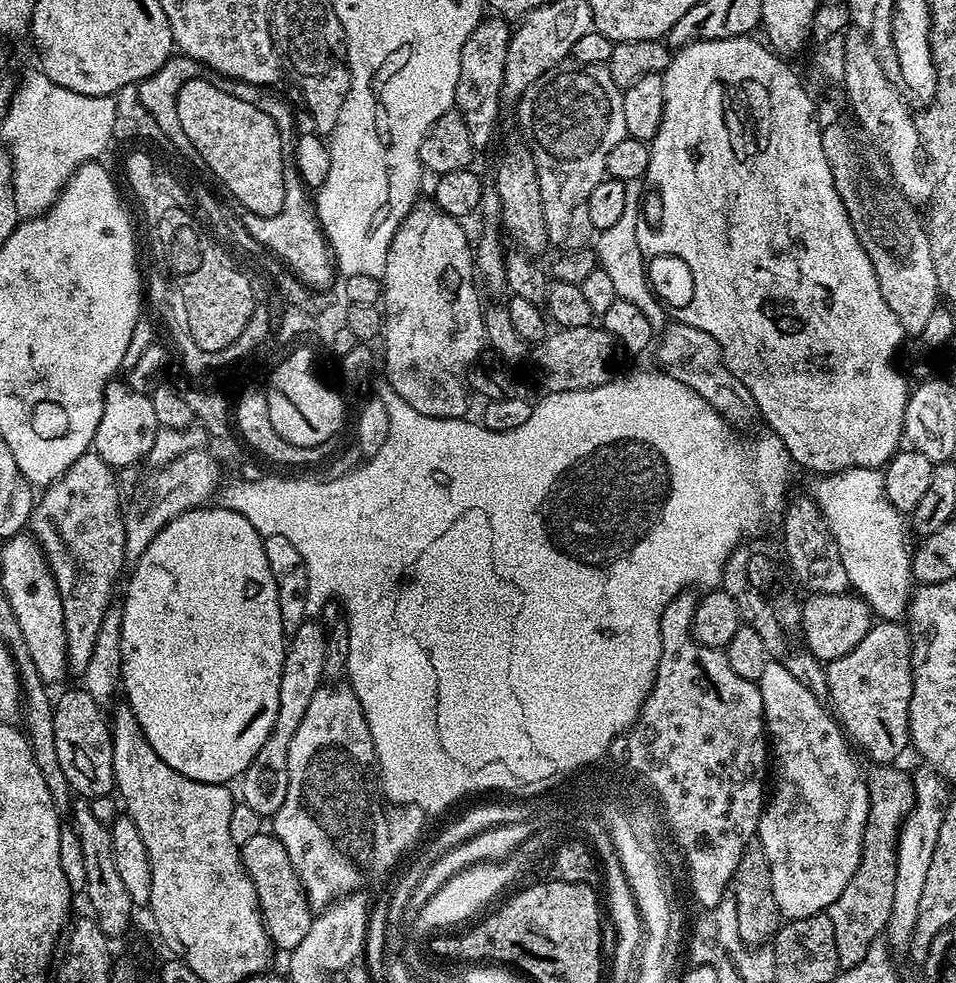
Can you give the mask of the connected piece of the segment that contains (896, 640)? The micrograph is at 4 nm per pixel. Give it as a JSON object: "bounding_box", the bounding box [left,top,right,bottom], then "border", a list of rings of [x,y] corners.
{"bounding_box":[826,622,912,766],"border":[[[876,622],[866,634],[866,638],[862,638],[862,642],[858,642],[858,646],[854,646],[854,650],[850,650],[850,654],[842,654],[842,658],[837,660],[827,661],[826,671],[828,674],[828,694],[827,699],[832,700],[830,703],[831,711],[834,713],[841,729],[846,733],[847,739],[851,741],[857,749],[861,748],[866,755],[873,761],[876,766],[892,766],[897,763],[896,759],[903,754],[904,751],[909,751],[910,737],[908,735],[908,719],[910,718],[910,694],[912,693],[912,635],[907,630],[907,627],[900,622]]]}

